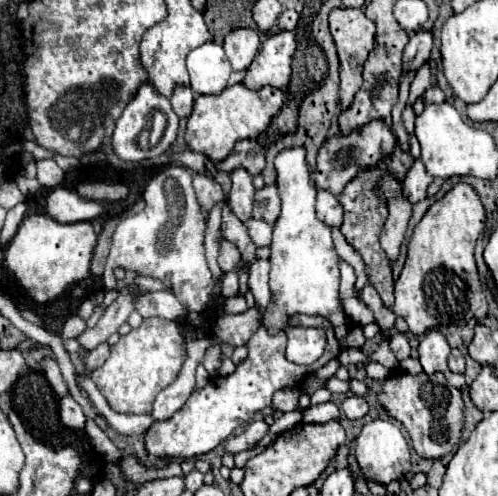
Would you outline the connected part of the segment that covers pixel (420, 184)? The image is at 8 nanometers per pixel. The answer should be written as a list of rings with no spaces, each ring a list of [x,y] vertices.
[[[416,160],[410,168],[410,172],[406,174],[404,182],[402,182],[402,190],[404,190],[404,196],[414,204],[414,202],[420,202],[426,198],[426,188],[428,184],[432,182],[432,178],[426,174],[426,168],[420,160]]]

